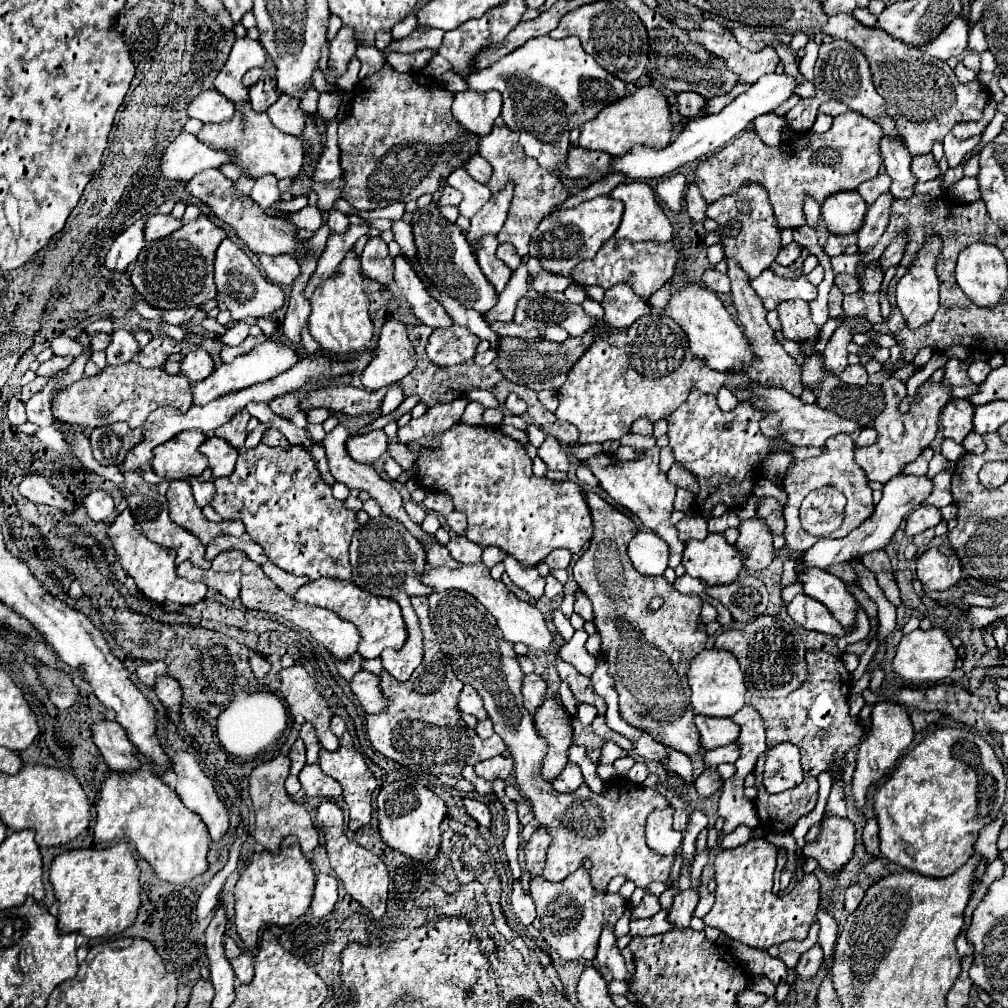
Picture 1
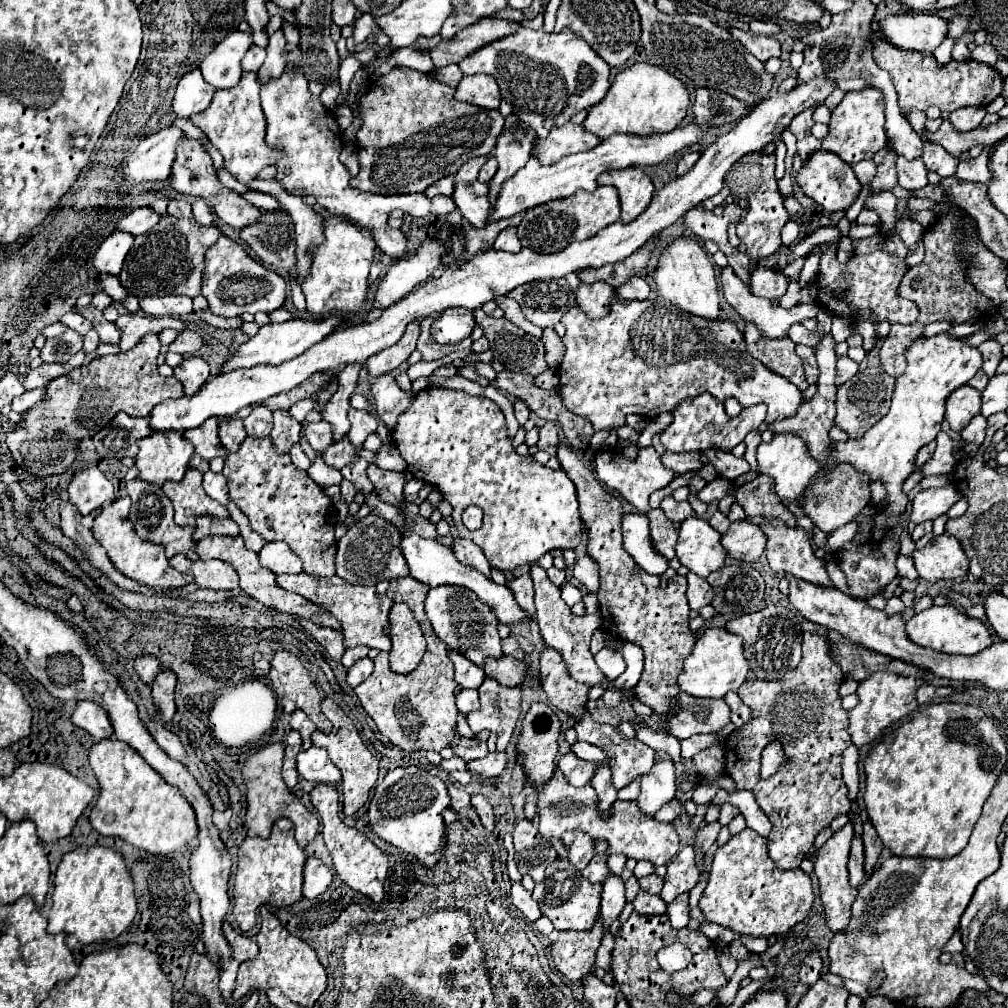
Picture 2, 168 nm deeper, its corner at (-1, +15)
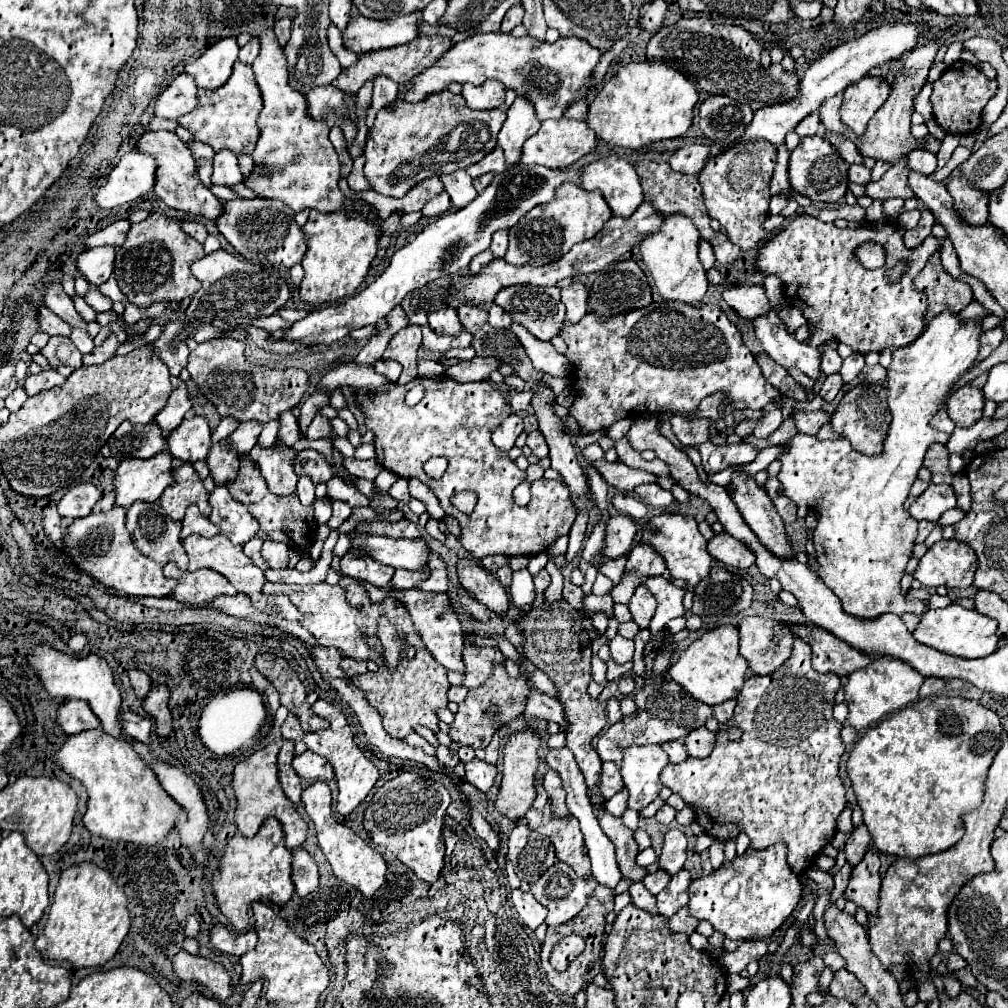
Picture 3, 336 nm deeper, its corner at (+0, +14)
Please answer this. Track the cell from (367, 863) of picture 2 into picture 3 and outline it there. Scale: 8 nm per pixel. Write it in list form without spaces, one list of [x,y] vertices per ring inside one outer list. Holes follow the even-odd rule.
[[[315,782],[309,788],[305,788],[301,802],[305,806],[305,812],[309,814],[309,818],[315,824],[319,846],[321,846],[325,858],[329,860],[333,874],[339,880],[355,886],[363,896],[371,898],[375,894],[375,890],[385,882],[387,864],[385,864],[383,856],[379,852],[375,852],[365,840],[361,840],[353,828],[349,828],[345,824],[337,824],[337,820],[331,814],[331,790],[325,782]]]

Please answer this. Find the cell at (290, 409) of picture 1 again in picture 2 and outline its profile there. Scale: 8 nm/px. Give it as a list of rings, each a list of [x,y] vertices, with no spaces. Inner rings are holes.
[[[276,411],[274,413],[274,427],[272,427],[272,433],[270,433],[270,439],[272,439],[272,445],[276,447],[278,453],[284,453],[288,455],[292,445],[300,443],[300,423],[294,421],[288,411]]]

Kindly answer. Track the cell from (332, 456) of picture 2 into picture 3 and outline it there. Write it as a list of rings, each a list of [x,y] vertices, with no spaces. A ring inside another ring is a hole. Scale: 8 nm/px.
[[[301,450],[295,458],[295,472],[297,476],[307,474],[315,484],[327,482],[333,476],[333,466],[327,462],[327,458],[317,450]]]

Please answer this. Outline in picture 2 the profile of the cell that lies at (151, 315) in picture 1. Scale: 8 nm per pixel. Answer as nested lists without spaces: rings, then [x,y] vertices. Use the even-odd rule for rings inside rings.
[[[102,277],[100,279],[100,287],[102,287],[102,291],[106,291],[114,301],[122,301],[124,297],[126,297],[126,289],[122,287],[122,283],[120,283],[120,279],[118,277]]]

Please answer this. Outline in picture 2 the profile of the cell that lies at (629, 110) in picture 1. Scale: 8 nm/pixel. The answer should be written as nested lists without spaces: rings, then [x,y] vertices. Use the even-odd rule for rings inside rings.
[[[634,63],[632,67],[620,71],[606,97],[594,105],[584,121],[584,129],[594,133],[600,139],[608,139],[614,133],[622,135],[652,135],[652,133],[668,133],[674,131],[680,121],[686,117],[690,105],[690,93],[668,71],[650,65],[650,63]]]

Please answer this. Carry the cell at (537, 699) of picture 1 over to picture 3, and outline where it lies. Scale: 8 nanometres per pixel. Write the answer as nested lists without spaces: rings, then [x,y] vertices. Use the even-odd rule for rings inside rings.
[[[465,646],[463,650],[465,660],[465,682],[463,686],[475,688],[481,686],[493,670],[493,664],[505,664],[503,654],[497,648],[485,648],[485,646]]]

